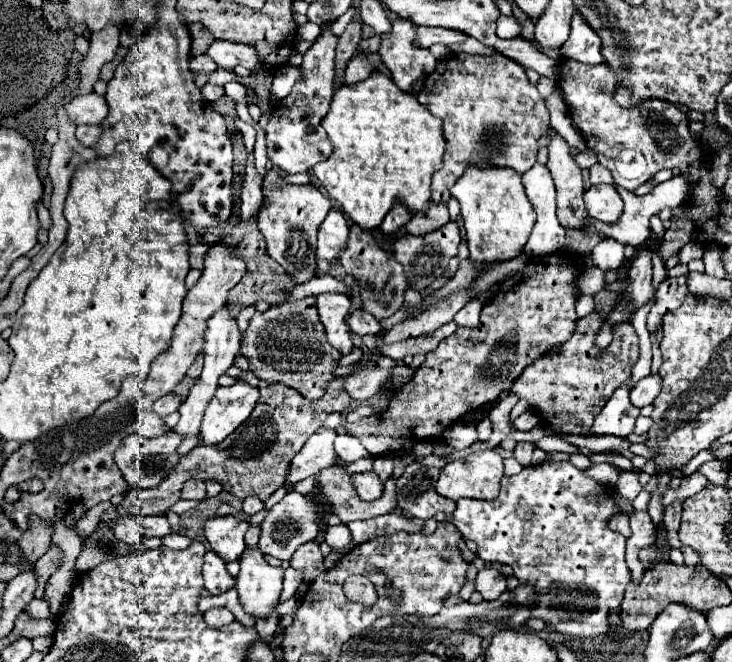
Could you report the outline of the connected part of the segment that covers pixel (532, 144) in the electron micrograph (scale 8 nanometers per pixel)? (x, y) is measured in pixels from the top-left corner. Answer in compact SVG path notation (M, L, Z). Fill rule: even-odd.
M460 52L438 60L416 98L432 116L442 120L446 140L442 168L432 176L430 186L434 202L442 200L442 192L456 184L468 164L476 168L512 168L524 174L536 164L538 140L550 128L548 108L528 82L524 68L502 54L478 56Z

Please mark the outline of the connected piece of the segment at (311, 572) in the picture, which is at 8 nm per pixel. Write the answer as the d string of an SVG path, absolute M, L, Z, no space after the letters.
M308 542L304 546L300 546L290 562L292 568L300 570L306 578L316 578L318 574L324 572L324 566L322 566L322 552L318 548L316 542Z

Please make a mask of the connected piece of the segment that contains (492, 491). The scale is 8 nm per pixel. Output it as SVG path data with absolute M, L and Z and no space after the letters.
M486 450L486 452L474 452L468 454L464 458L452 460L448 462L442 472L440 478L436 482L436 492L444 498L450 500L460 500L460 498L476 498L476 500L492 500L496 498L496 494L500 492L500 480L504 476L504 468L502 468L502 456L496 454L494 450Z

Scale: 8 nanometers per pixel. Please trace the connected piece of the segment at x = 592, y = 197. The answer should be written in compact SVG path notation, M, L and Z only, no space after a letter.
M598 184L586 190L584 202L588 208L588 214L604 224L614 224L622 214L622 198L618 190L610 184Z

